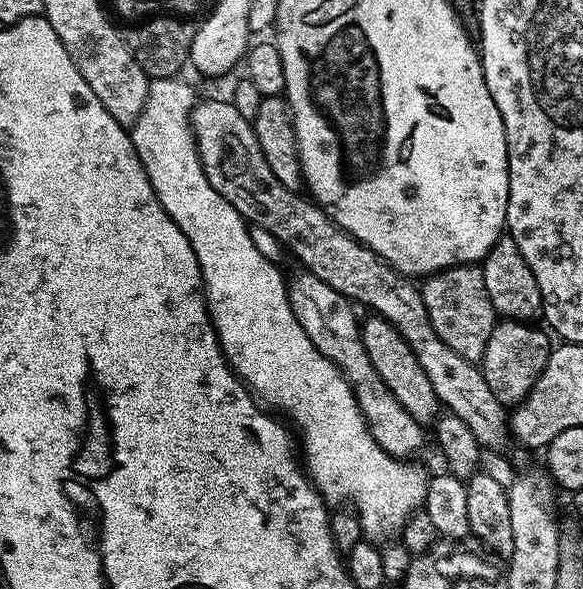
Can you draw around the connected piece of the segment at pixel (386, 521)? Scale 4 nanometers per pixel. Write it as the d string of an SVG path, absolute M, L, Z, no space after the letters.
M175 77L151 82L146 104L130 131L130 139L134 142L140 165L144 165L144 173L164 213L168 213L168 217L180 225L180 233L188 237L188 245L192 245L192 253L196 253L202 274L202 289L206 292L206 307L210 311L210 320L226 362L267 408L275 412L283 411L278 413L289 420L300 440L304 470L327 504L352 505L367 540L389 540L397 536L411 515L425 504L428 475L414 461L395 459L376 443L364 421L354 390L343 377L342 370L320 354L312 341L308 341L308 333L300 329L300 321L296 321L286 296L287 280L284 275L282 279L278 272L279 264L268 261L256 249L242 214L228 205L228 201L224 201L216 189L212 189L198 156L194 129L190 126L190 112L194 110L196 96L184 80Z

